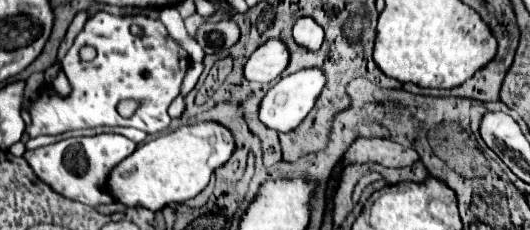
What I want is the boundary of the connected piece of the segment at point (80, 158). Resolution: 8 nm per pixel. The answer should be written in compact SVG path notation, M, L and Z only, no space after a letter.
M98 134L92 138L66 138L44 148L28 150L24 152L24 158L32 166L36 176L42 182L50 184L50 188L54 188L58 194L70 200L78 200L82 204L100 206L100 204L114 202L114 198L106 192L106 186L104 186L106 172L110 172L110 168L114 168L118 160L124 160L126 156L130 156L134 148L136 144L120 134Z

